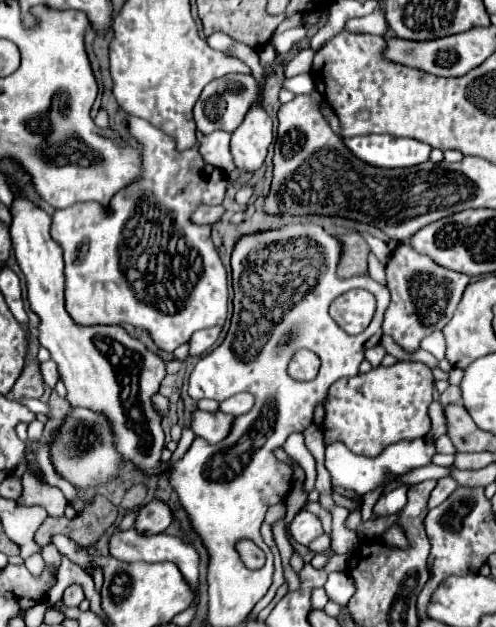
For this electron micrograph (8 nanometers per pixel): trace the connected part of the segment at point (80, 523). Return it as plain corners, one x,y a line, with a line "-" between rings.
95,494
83,508
81,514
77,514
73,520
61,516
61,518
47,517
36,531
34,540
43,547
51,543
55,534
65,534
79,542
83,548
89,548
95,544
103,532
115,522
117,508
103,496

